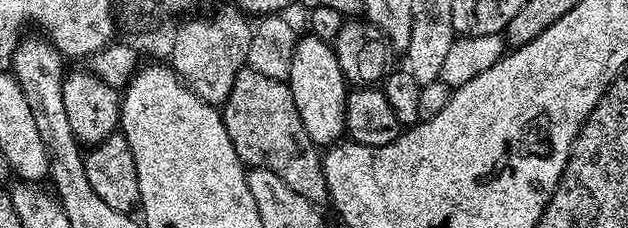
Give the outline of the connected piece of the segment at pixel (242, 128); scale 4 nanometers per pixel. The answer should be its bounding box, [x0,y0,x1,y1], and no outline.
[222,69,328,204]

